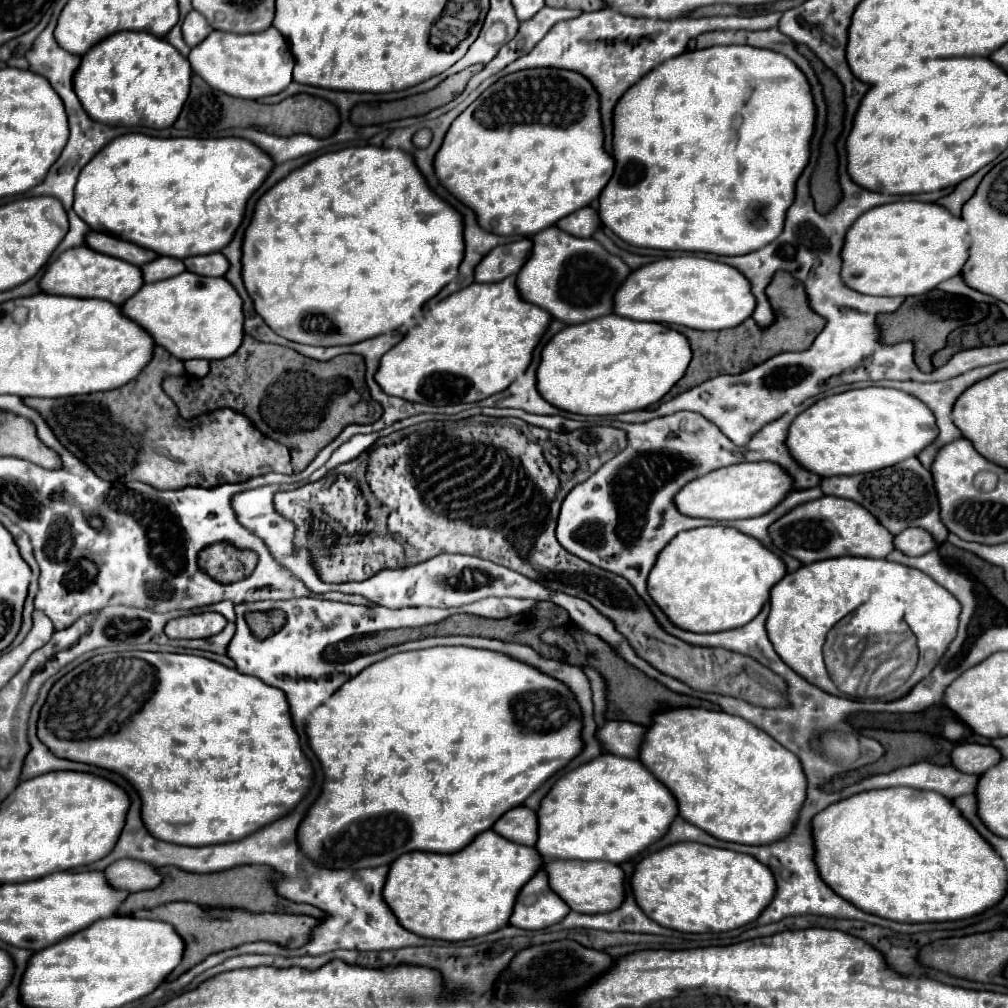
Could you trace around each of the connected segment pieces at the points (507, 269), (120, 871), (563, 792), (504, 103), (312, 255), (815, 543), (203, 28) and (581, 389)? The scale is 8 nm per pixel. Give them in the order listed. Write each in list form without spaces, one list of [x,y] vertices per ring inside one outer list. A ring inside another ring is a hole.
[[[521,239],[509,245],[499,245],[479,261],[475,267],[475,281],[477,283],[497,283],[509,275],[517,275],[523,263],[531,253],[533,243],[529,239]]]
[[[131,859],[115,861],[103,873],[111,887],[127,893],[155,889],[161,883],[161,875],[155,871],[155,867]]]
[[[603,753],[589,763],[583,763],[565,775],[561,775],[549,793],[541,799],[537,809],[539,821],[539,841],[535,847],[543,857],[557,857],[557,859],[583,859],[583,861],[609,861],[609,863],[623,863],[645,851],[651,843],[661,839],[673,819],[677,817],[677,803],[669,789],[659,783],[639,761],[627,761],[625,757],[615,757]]]
[[[525,69],[511,75],[501,77],[497,83],[493,83],[489,89],[485,89],[449,127],[443,145],[439,147],[439,153],[435,155],[435,175],[439,183],[465,207],[473,209],[477,215],[479,227],[487,229],[495,235],[535,235],[541,229],[547,229],[555,225],[559,219],[567,217],[569,213],[587,207],[593,199],[599,197],[607,181],[611,179],[615,169],[615,161],[611,155],[603,149],[603,129],[601,129],[601,117],[599,117],[599,97],[593,89],[593,85],[575,71],[563,71],[563,69]]]
[[[373,145],[345,147],[341,151],[323,153],[311,159],[309,163],[305,163],[303,167],[293,169],[287,177],[277,181],[267,193],[261,195],[243,237],[243,283],[249,297],[253,299],[255,311],[281,337],[287,337],[289,341],[305,343],[305,345],[323,345],[323,347],[351,345],[351,343],[377,337],[381,333],[395,331],[397,327],[407,323],[413,315],[421,311],[427,299],[437,295],[441,287],[445,287],[449,281],[455,279],[461,259],[463,259],[461,215],[427,187],[427,181],[423,179],[419,169],[415,169],[415,161],[409,153],[401,149],[383,149]]]
[[[819,497],[815,501],[797,505],[783,517],[779,517],[769,529],[771,541],[783,553],[795,557],[803,565],[843,557],[843,555],[859,555],[859,557],[887,557],[895,545],[893,535],[879,525],[879,521],[861,505],[855,505],[849,499],[841,497]]]
[[[189,11],[181,29],[183,29],[183,39],[189,47],[199,45],[199,41],[203,41],[213,31],[213,27],[205,21],[205,17],[199,11]]]
[[[611,313],[555,333],[541,351],[537,385],[557,409],[587,417],[619,415],[657,403],[683,377],[689,361],[691,347],[679,331]]]

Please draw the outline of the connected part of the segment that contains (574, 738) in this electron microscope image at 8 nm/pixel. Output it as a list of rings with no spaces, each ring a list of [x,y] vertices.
[[[431,647],[423,651],[395,653],[383,661],[377,661],[363,669],[357,677],[345,681],[323,705],[319,705],[311,717],[307,717],[307,741],[311,751],[321,763],[323,785],[321,793],[299,823],[299,851],[323,865],[323,869],[365,869],[389,865],[399,855],[409,851],[433,851],[455,853],[469,845],[479,833],[493,827],[493,823],[513,807],[519,807],[537,787],[541,787],[553,773],[563,769],[583,749],[581,741],[581,709],[573,693],[557,679],[539,673],[531,665],[515,661],[503,653],[471,647]]]

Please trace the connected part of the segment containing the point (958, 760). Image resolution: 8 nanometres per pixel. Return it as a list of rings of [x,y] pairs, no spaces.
[[[961,743],[951,751],[951,765],[971,775],[981,775],[999,761],[1001,761],[1001,753],[991,745]]]

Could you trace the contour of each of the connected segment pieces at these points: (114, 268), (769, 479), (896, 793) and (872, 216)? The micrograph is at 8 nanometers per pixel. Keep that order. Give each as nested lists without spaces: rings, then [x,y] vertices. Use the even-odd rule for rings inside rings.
[[[87,245],[81,247],[71,247],[63,251],[45,271],[45,275],[39,281],[39,287],[43,293],[51,295],[71,295],[71,297],[81,297],[81,299],[103,299],[113,305],[121,305],[127,297],[139,291],[143,285],[143,275],[141,269],[121,261],[111,255],[95,253]]]
[[[769,461],[737,463],[731,467],[711,471],[703,477],[697,477],[697,481],[687,483],[687,487],[675,493],[675,507],[679,507],[679,513],[687,517],[705,517],[713,521],[747,519],[767,513],[789,491],[793,491],[793,481],[779,465]]]
[[[889,787],[855,793],[819,811],[813,821],[815,865],[819,877],[845,901],[865,913],[901,923],[955,921],[977,915],[1007,893],[1007,869],[1003,859],[963,819],[955,805],[935,791]]]
[[[895,201],[889,205],[879,205],[863,213],[855,225],[847,231],[843,249],[841,249],[841,281],[863,295],[883,295],[883,297],[909,297],[923,295],[935,289],[941,281],[951,279],[961,273],[963,263],[969,257],[971,239],[967,235],[967,225],[953,217],[945,207],[937,203],[921,201]]]

